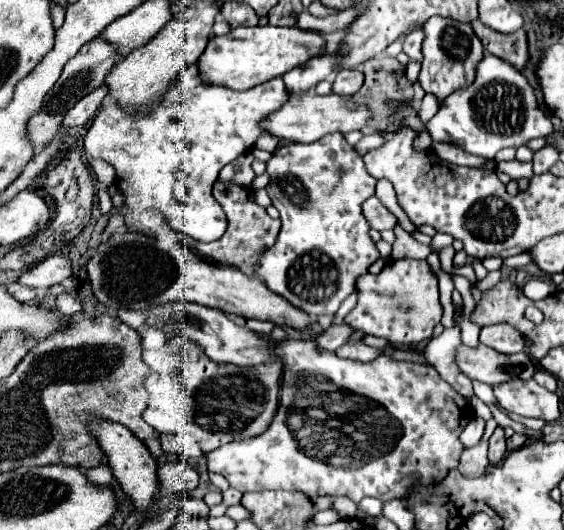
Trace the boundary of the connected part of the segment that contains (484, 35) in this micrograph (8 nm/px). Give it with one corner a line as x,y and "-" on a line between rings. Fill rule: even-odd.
478,20
472,22
474,32
478,32
478,38
484,44
484,50
508,60
510,64
514,64
518,70
524,70
530,56
528,56
528,38
526,38
526,30
520,28
518,32
512,34
502,34
496,30
486,30
486,26

